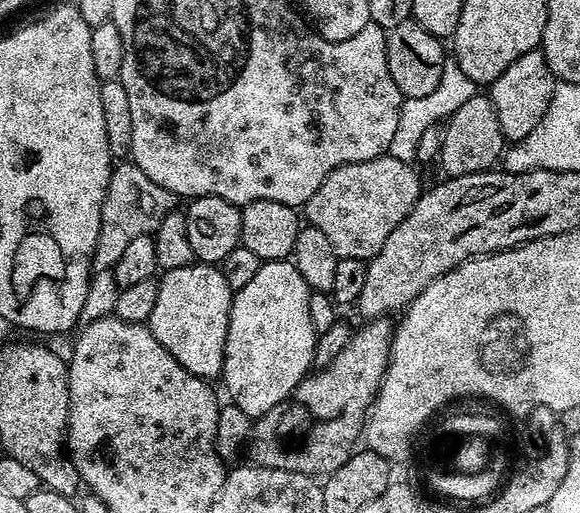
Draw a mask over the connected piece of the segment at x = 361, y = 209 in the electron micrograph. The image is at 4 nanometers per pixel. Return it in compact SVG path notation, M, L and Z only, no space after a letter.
M389 153L372 161L337 167L304 204L305 222L320 229L332 241L339 259L369 261L380 253L392 229L396 229L396 225L408 217L412 205L416 205L418 196L424 190L424 183L418 180L413 169L411 164L397 160Z

